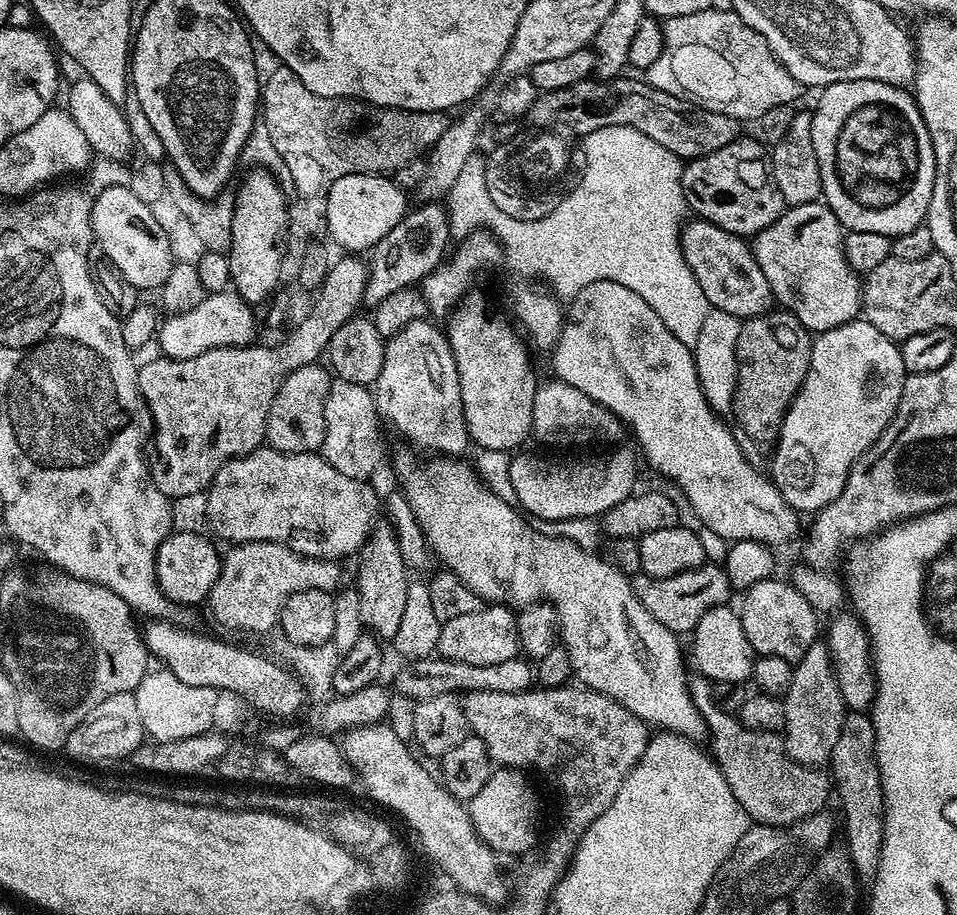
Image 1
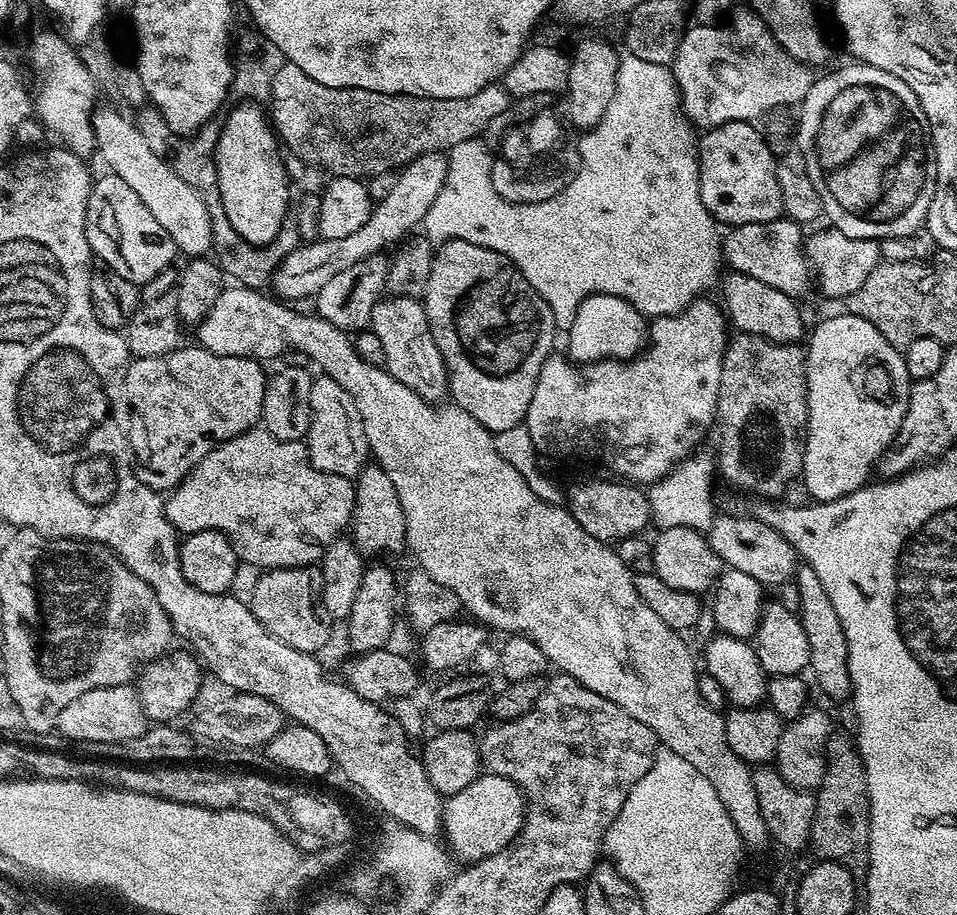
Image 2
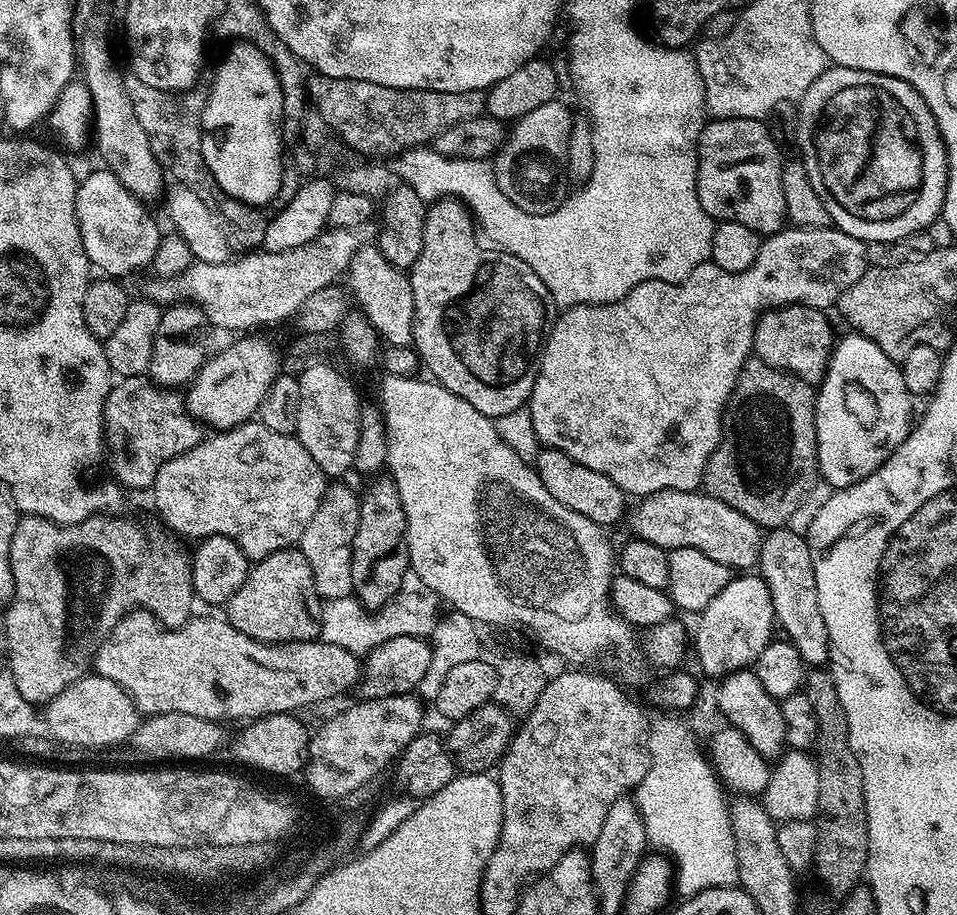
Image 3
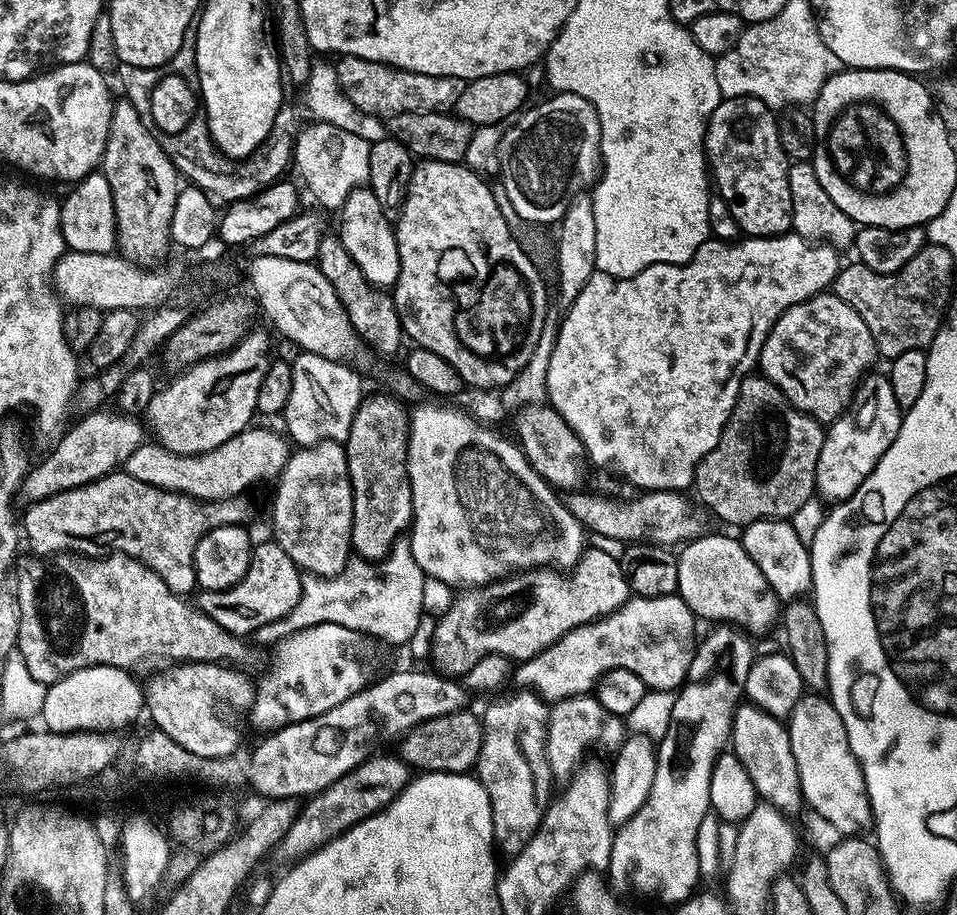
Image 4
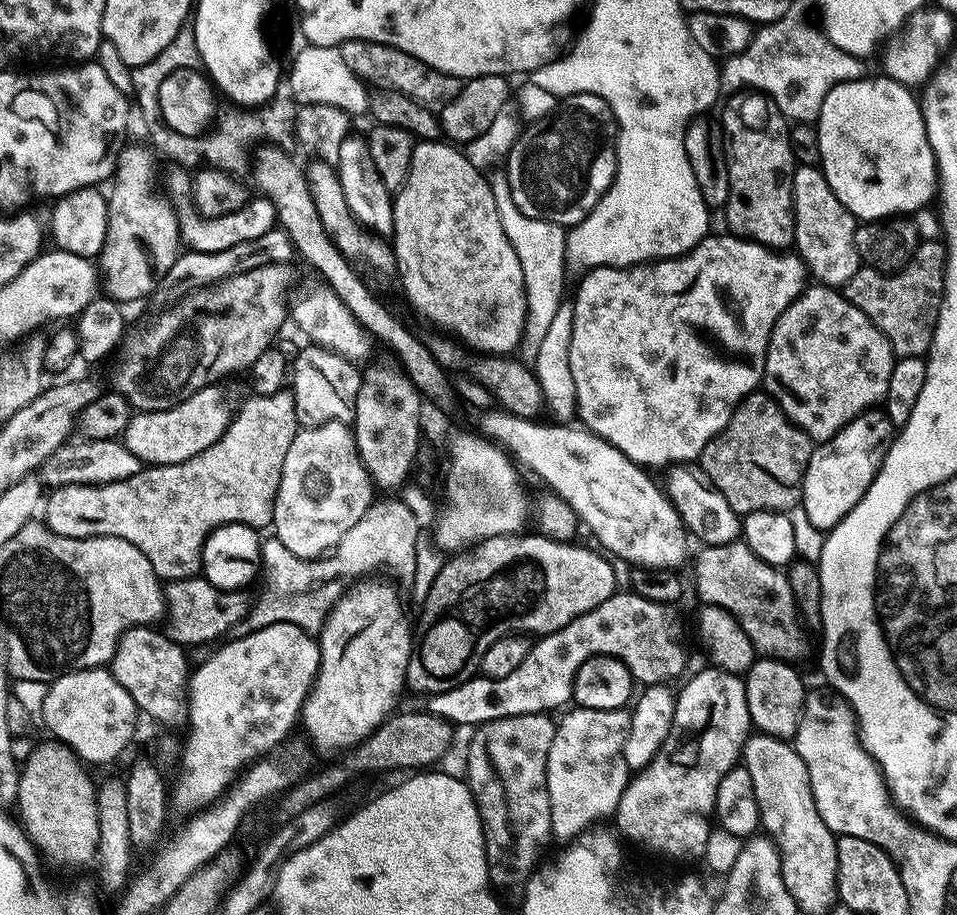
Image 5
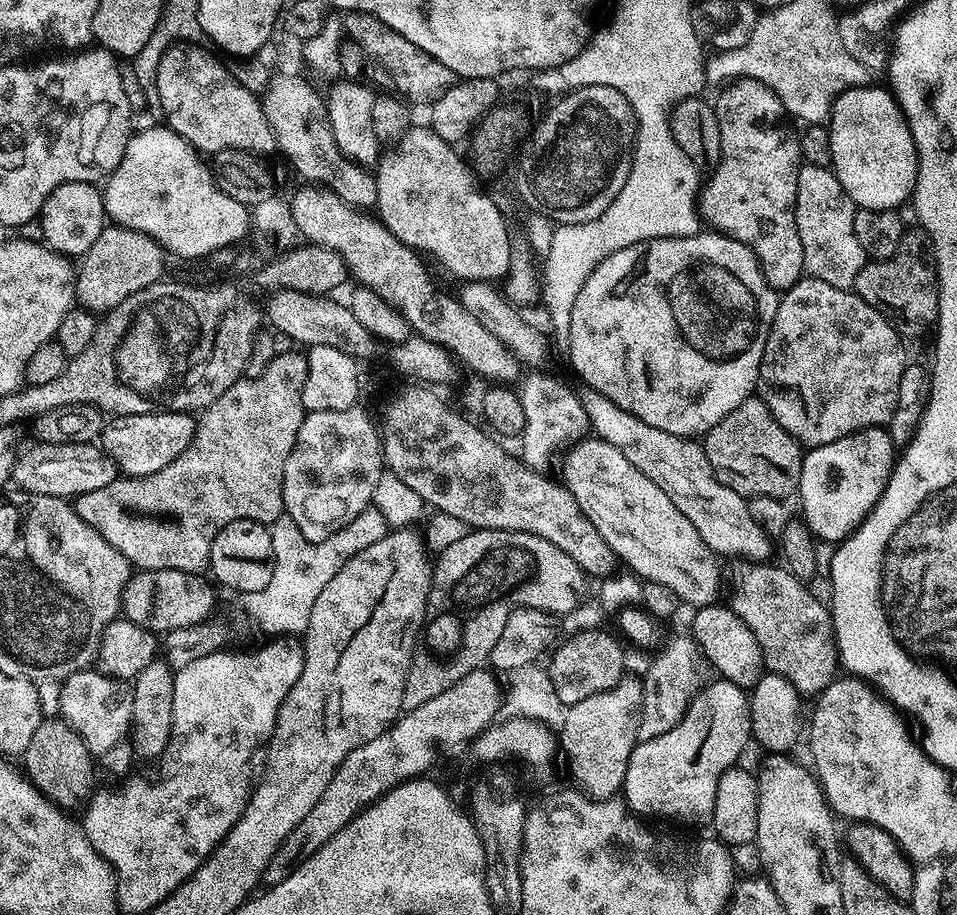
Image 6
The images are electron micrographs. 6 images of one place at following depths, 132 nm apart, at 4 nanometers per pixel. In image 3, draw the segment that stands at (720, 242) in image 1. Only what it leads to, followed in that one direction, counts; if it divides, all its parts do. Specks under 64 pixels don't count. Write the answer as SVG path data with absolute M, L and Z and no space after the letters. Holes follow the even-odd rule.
M789 304L765 312L756 321L752 343L755 355L775 368L807 380L813 386L819 385L824 379L824 371L828 369L828 360L832 357L834 347L832 324L824 316L827 315L821 309L805 304Z

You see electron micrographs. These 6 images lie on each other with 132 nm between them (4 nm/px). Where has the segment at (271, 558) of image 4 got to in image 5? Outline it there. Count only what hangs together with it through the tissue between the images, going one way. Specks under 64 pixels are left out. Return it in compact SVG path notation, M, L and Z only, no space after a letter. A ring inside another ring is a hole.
M199 575L191 576L189 580L169 580L163 589L166 621L168 620L166 634L181 646L208 644L216 639L219 641L231 633L234 625L248 617L250 598L248 601L247 591L223 592Z

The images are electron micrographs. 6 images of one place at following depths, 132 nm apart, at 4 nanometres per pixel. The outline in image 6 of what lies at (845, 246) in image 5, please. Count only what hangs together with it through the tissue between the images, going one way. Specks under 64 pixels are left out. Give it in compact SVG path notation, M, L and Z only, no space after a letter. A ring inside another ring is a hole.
M801 163L796 191L796 225L798 238L802 238L804 270L811 279L830 282L830 286L855 289L858 270L862 270L862 266L866 263L862 246L854 235L854 214L857 207L858 205L846 194L846 190L842 190L842 182L838 182L831 167L819 168L813 164Z

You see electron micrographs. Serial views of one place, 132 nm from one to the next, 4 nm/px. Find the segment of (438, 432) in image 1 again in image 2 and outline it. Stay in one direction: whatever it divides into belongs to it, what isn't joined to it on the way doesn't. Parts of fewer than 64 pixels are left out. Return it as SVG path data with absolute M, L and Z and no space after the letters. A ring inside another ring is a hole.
M385 295L373 306L370 330L381 342L383 367L398 378L402 386L410 386L414 394L433 402L443 401L449 395L448 371L442 362L442 354L438 354L438 346L434 346L434 334L430 334L424 305L420 300Z

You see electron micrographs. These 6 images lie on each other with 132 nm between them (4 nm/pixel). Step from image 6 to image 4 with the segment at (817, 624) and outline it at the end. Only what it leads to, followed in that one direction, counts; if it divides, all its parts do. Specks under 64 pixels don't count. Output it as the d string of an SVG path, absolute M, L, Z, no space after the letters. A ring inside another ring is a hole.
M700 535L679 549L676 592L701 621L733 622L749 633L766 631L778 620L778 598L770 582L737 537L710 535Z

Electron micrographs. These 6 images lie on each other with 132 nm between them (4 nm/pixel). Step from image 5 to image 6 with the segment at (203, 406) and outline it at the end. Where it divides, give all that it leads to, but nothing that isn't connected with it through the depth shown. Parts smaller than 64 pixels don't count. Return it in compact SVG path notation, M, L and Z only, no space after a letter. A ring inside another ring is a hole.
M148 412L145 415L115 417L105 425L100 437L104 451L115 458L117 467L129 476L145 476L160 470L182 453L196 433L197 421L191 413Z

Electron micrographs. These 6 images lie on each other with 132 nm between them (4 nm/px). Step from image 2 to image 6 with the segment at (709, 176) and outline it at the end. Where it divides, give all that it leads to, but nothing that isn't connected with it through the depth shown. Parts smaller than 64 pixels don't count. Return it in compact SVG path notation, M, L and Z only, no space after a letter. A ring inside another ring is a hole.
M737 80L724 90L714 100L722 138L720 164L699 193L698 211L715 231L742 242L756 255L772 288L787 290L805 275L796 225L800 138L788 125L790 117L774 90L762 82Z

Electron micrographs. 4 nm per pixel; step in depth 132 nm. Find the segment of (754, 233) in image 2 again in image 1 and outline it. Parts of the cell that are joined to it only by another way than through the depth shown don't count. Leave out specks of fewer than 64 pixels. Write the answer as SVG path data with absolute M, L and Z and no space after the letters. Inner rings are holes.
M815 200L802 206L785 207L784 213L774 223L751 237L750 247L756 265L760 267L762 274L766 274L766 282L775 303L781 309L792 312L794 318L798 318L800 325L807 328L809 333L829 332L861 315L862 280L852 269L844 253L845 235L846 229L838 222L834 210L830 210L828 205L820 200Z

